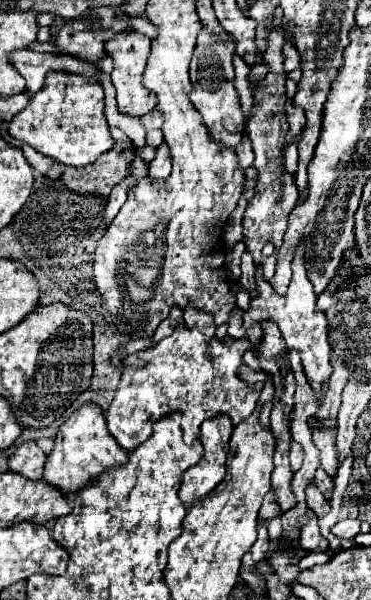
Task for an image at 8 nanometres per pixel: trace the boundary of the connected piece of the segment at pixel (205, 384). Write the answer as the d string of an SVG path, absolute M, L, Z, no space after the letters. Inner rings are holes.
M178 326L172 336L162 338L156 346L124 356L122 380L106 412L108 432L126 452L132 452L132 448L138 448L152 436L154 422L174 412L182 414L186 444L192 444L198 438L200 424L204 420L218 414L228 416L234 426L240 424L254 412L264 386L262 382L250 386L238 378L236 370L242 364L242 354L246 350L250 350L248 340L234 340L228 336L226 342L218 342L214 338L210 344L206 344L200 330ZM206 350L210 350L212 356L206 356Z

